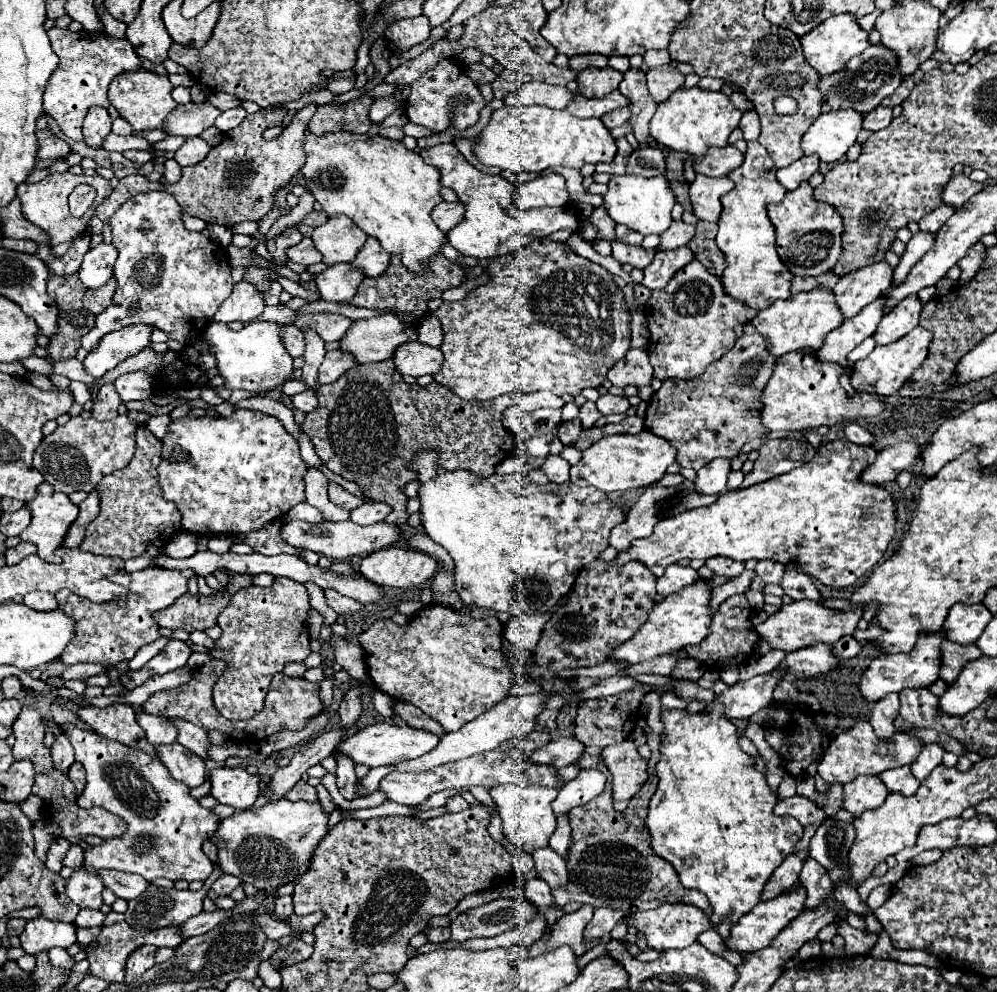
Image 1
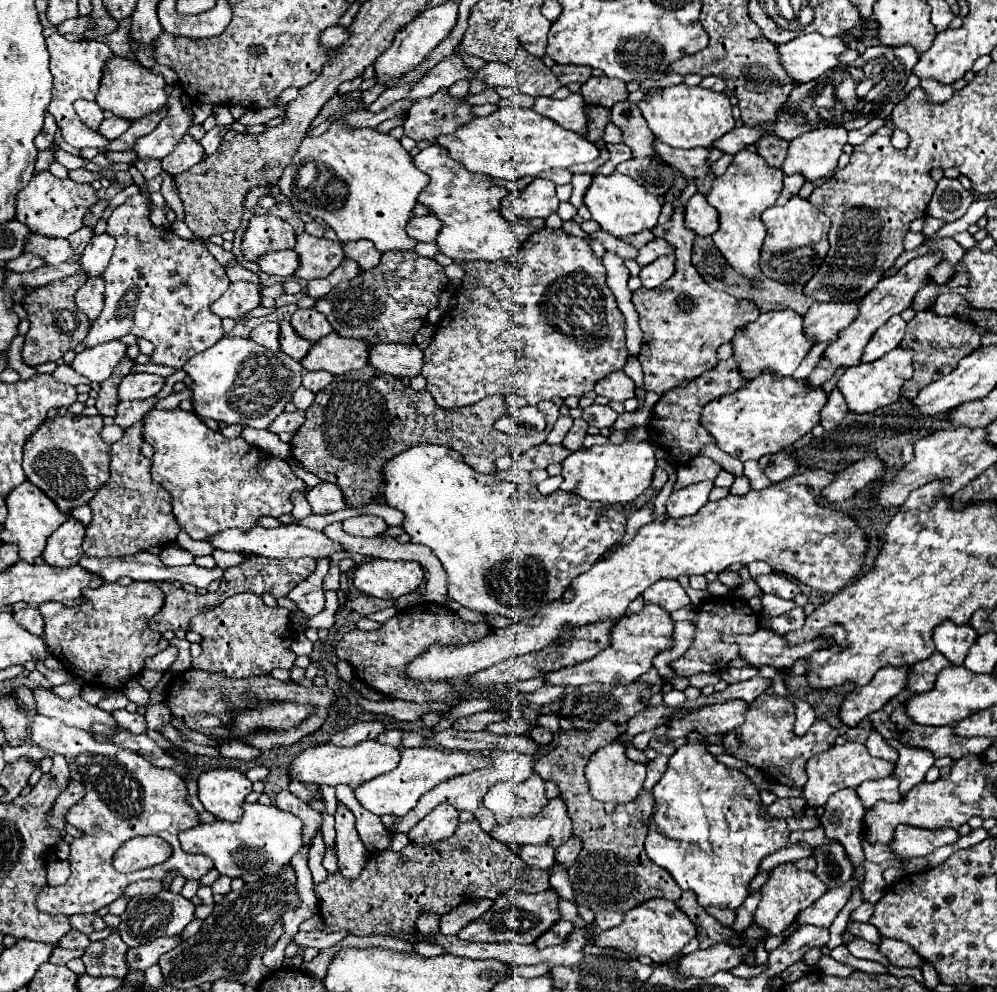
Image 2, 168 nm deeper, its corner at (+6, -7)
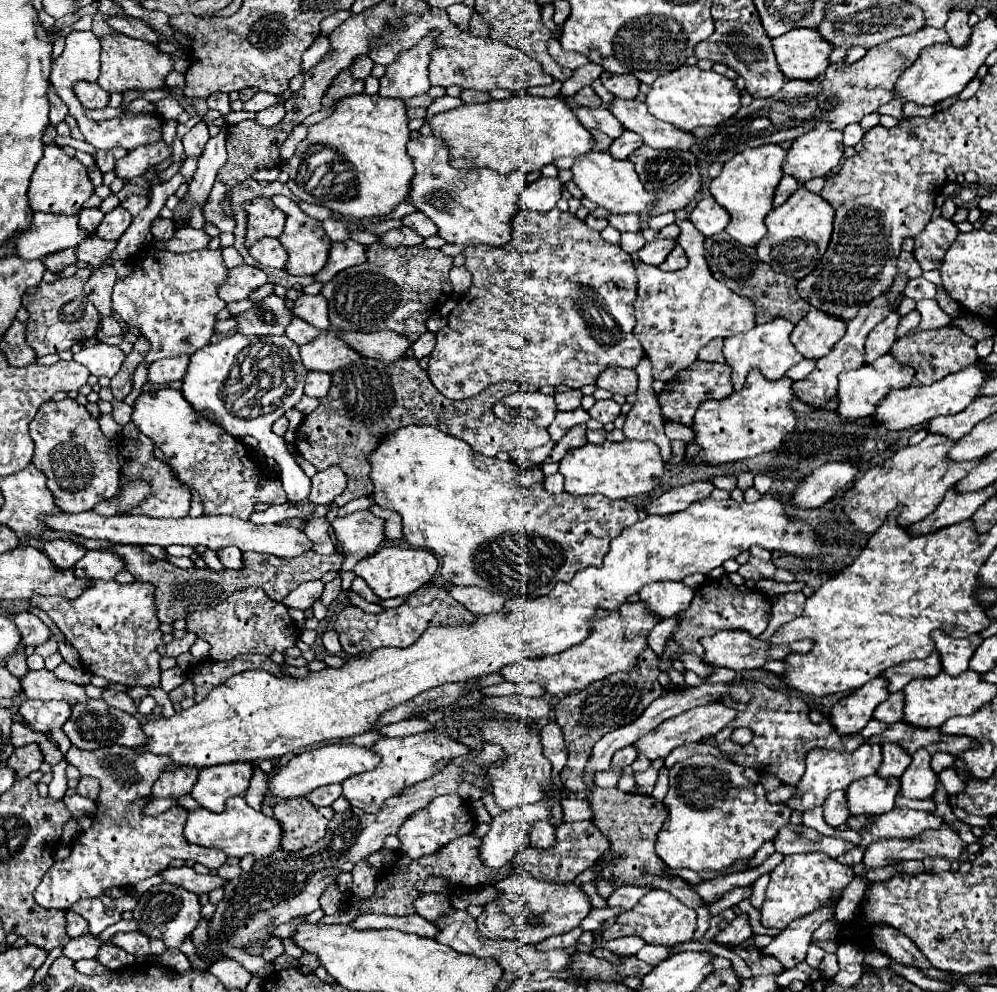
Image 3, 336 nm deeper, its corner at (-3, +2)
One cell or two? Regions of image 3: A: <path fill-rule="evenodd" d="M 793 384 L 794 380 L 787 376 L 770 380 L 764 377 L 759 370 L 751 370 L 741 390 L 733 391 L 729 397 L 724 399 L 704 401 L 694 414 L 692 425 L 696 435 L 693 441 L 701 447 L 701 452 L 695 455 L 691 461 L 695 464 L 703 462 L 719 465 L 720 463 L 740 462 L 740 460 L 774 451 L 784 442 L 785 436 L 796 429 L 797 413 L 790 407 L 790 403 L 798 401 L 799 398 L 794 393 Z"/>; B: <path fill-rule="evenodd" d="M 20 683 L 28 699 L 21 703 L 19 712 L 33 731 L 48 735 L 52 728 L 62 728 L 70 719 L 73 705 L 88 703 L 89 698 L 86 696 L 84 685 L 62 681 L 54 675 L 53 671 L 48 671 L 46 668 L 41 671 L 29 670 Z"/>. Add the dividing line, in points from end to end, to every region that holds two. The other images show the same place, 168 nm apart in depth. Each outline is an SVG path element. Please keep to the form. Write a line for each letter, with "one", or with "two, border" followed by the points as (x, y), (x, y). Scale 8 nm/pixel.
A: one
B: two, border (28, 699), (64, 700), (71, 706)

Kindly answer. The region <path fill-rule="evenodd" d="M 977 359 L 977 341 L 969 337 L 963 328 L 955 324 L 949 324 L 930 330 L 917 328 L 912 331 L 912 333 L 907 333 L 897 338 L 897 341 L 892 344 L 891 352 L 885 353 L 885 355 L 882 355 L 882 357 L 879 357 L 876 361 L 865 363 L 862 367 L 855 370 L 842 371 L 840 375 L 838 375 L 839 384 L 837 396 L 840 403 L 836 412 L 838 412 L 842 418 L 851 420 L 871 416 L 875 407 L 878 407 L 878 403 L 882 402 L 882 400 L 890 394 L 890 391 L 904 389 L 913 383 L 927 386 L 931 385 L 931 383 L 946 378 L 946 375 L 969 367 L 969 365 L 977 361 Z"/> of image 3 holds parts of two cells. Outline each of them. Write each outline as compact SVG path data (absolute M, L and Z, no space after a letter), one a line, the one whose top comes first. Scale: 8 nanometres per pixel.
M955 324L930 330L917 328L912 333L897 338L892 344L891 352L900 363L914 368L917 384L927 386L946 378L946 375L969 367L978 359L976 339L969 337L963 328Z
M892 352L885 353L872 363L865 363L855 370L842 371L838 375L837 396L839 407L837 411L842 418L857 420L858 418L871 416L890 391L904 389L910 384L916 383L914 368L909 364L900 363Z

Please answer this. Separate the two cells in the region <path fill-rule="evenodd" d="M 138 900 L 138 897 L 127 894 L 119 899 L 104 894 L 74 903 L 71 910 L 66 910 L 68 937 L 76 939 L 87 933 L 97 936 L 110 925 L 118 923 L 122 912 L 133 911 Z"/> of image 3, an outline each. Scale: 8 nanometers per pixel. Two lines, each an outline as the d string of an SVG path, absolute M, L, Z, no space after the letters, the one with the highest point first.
M104 894L101 897L93 897L93 899L82 899L74 903L71 910L86 919L89 933L97 936L110 925L118 923L122 912L133 911L138 900L138 897L127 894L119 899L112 899Z
M66 910L66 932L70 939L76 939L78 936L87 935L89 926L86 919L74 913L72 910Z

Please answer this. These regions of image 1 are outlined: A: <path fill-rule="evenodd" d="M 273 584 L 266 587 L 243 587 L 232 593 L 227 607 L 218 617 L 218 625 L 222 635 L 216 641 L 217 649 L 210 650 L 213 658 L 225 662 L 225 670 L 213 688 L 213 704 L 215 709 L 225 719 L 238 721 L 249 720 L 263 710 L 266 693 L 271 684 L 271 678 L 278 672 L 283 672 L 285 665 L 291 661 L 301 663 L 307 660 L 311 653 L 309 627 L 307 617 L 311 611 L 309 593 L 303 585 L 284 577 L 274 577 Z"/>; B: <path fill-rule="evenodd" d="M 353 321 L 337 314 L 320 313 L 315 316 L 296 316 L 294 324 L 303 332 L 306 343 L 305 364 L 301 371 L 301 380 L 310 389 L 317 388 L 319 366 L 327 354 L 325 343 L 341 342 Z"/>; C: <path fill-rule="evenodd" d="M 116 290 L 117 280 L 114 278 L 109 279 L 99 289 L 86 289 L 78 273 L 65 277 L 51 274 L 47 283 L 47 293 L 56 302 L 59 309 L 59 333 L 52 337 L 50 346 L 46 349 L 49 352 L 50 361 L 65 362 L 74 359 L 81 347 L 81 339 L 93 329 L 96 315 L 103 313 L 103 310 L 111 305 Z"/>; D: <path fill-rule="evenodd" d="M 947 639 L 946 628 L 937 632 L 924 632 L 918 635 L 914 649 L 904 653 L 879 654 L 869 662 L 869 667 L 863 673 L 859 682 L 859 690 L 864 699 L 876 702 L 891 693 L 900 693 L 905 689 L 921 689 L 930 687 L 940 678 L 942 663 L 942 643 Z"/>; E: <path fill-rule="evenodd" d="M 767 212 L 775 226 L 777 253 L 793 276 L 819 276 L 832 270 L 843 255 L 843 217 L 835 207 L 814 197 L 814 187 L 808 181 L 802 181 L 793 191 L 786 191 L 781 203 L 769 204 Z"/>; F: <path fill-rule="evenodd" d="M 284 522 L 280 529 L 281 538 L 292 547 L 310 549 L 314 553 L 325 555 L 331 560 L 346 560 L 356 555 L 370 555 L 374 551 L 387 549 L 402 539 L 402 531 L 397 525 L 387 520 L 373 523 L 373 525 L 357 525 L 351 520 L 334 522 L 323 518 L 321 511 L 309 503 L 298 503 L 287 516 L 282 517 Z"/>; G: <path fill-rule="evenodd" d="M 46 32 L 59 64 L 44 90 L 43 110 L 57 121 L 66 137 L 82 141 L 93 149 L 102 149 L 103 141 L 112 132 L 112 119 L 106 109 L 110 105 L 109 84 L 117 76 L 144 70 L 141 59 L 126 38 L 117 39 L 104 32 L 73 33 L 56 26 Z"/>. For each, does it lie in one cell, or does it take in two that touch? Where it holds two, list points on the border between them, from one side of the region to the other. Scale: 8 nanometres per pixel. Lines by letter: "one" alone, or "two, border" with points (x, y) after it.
A: one
B: two, border (300, 330), (305, 325), (311, 325), (325, 342)
C: two, border (87, 289), (82, 297), (82, 303), (95, 316)
D: one
E: one
F: two, border (326, 520), (318, 523), (297, 519), (284, 522)
G: two, border (105, 108), (98, 105), (94, 106), (86, 113), (81, 126), (84, 141)

